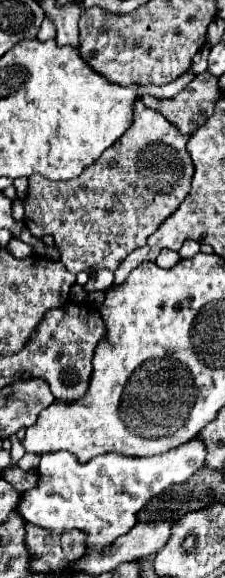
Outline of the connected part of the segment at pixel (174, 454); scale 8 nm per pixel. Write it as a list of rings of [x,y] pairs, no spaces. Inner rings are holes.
[[[196,438],[166,452],[166,454],[152,456],[152,458],[130,458],[130,456],[122,456],[122,454],[102,454],[102,456],[94,456],[86,464],[80,464],[76,454],[70,454],[70,452],[42,454],[40,466],[38,466],[38,484],[22,494],[20,504],[18,504],[18,514],[26,524],[34,524],[44,530],[52,530],[56,534],[64,534],[74,528],[84,530],[90,534],[90,548],[100,550],[104,546],[110,546],[110,542],[114,542],[114,538],[126,534],[136,524],[138,512],[154,496],[158,496],[160,492],[164,492],[172,484],[186,482],[194,472],[198,472],[202,468],[204,456],[206,456],[206,452],[202,450],[202,442],[198,442]]]

